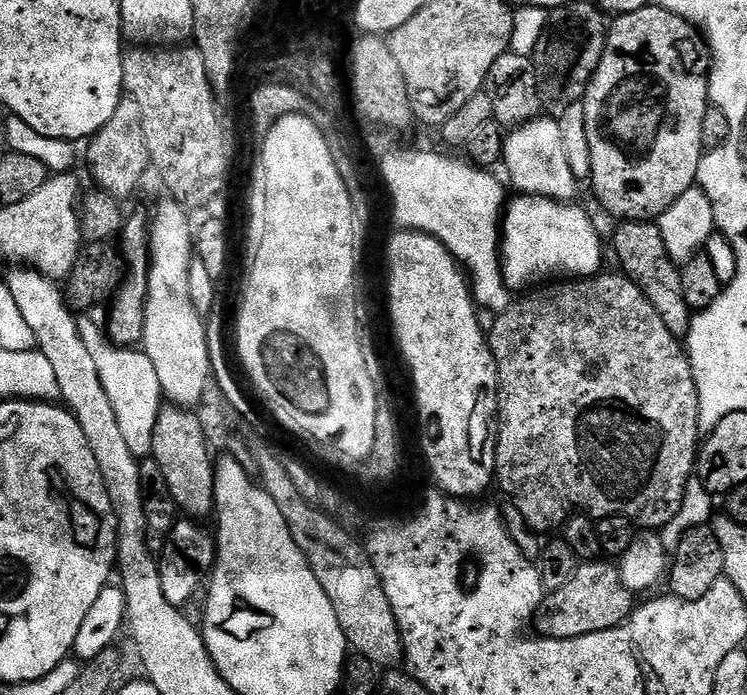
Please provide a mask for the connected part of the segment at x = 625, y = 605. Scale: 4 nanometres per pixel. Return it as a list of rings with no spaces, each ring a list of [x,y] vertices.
[[[603,559],[589,560],[577,567],[574,578],[570,578],[565,588],[545,595],[534,624],[550,640],[582,638],[586,634],[598,634],[602,630],[620,627],[634,611],[632,600],[634,594],[626,582],[622,582],[622,574],[615,563]]]

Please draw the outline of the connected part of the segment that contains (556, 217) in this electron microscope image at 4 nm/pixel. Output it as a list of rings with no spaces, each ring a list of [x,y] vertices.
[[[545,196],[515,197],[517,200],[507,205],[502,216],[502,247],[500,249],[500,269],[509,292],[520,294],[529,286],[540,286],[553,278],[591,278],[601,271],[606,244],[600,241],[596,224],[579,208],[576,202],[561,202]]]

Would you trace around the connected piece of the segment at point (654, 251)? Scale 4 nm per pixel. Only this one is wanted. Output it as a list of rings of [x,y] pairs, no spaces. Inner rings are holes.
[[[625,220],[615,225],[616,233],[610,240],[610,248],[616,251],[620,259],[619,271],[642,290],[646,302],[654,306],[658,318],[666,322],[666,330],[678,338],[687,337],[692,317],[691,308],[686,306],[686,297],[682,294],[680,268],[666,254],[666,242],[662,242],[662,230],[659,223],[650,220]]]

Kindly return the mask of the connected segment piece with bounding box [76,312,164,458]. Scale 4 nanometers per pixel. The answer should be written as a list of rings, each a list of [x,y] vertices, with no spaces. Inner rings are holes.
[[[88,312],[76,316],[78,334],[81,335],[89,355],[93,356],[98,378],[109,395],[126,446],[137,458],[149,457],[153,448],[154,426],[157,425],[158,414],[164,406],[164,395],[154,362],[150,361],[149,356],[142,350],[115,345],[107,331],[91,316],[92,314]]]

